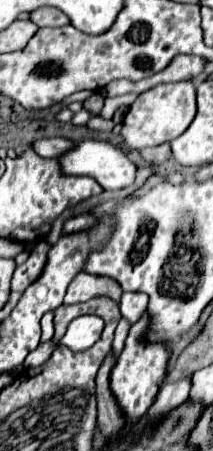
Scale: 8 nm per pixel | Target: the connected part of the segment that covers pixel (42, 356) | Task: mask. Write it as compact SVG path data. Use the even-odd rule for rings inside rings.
M52 340L40 343L39 346L28 354L24 361L26 369L36 368L44 364L51 356L55 349L55 344Z

